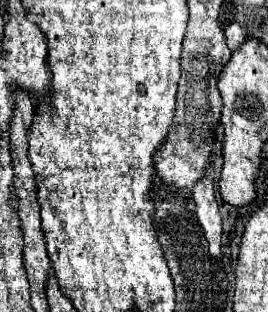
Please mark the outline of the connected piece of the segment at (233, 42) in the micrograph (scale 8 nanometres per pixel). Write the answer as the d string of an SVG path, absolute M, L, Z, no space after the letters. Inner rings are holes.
M233 21L233 23L227 25L225 35L227 35L227 45L229 45L229 49L237 49L237 47L243 43L243 39L247 37L245 31L243 31L243 27L241 27L237 21Z

